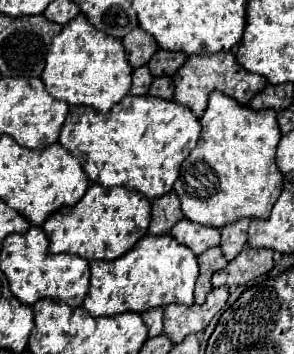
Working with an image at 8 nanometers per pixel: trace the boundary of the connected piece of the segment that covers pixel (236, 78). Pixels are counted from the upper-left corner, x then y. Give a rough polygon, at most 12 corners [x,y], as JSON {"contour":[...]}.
{"contour":[[232,52],[188,56],[172,76],[174,100],[198,118],[220,90],[248,104],[266,78]]}

